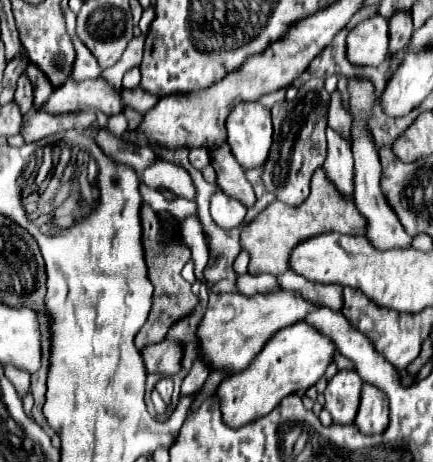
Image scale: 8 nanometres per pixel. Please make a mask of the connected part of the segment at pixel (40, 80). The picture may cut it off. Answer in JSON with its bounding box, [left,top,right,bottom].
[27,64,53,106]

